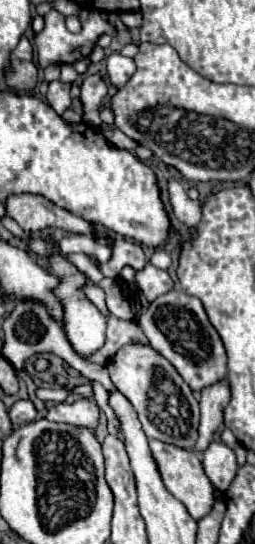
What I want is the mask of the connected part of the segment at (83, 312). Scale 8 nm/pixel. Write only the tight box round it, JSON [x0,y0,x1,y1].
[51,257,105,355]

